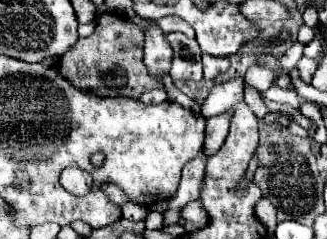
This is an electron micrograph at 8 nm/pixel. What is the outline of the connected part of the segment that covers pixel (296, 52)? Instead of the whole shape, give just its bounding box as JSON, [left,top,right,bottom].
[280,41,304,71]

